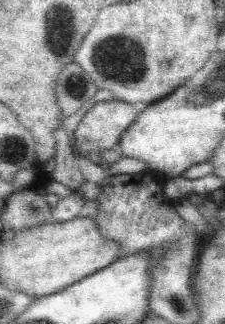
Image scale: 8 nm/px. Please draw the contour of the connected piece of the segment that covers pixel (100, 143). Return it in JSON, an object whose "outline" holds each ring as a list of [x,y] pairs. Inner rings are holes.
{"outline":[[[107,101],[103,103],[95,104],[91,110],[88,110],[80,123],[77,125],[77,129],[74,132],[74,140],[72,149],[76,149],[78,155],[76,157],[85,157],[87,153],[99,154],[105,149],[114,149],[119,143],[119,139],[125,130],[131,123],[133,123],[140,107],[127,104],[120,101]]]}

